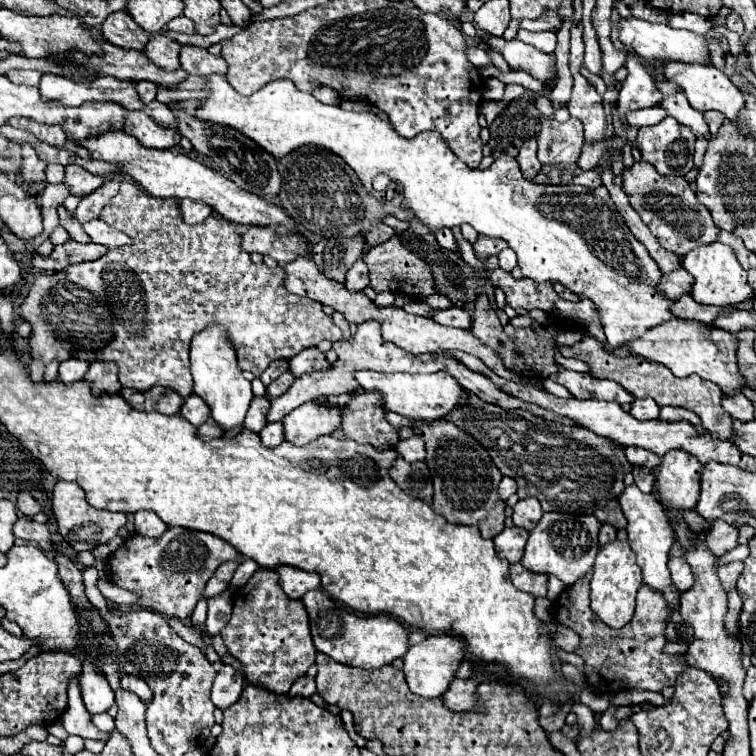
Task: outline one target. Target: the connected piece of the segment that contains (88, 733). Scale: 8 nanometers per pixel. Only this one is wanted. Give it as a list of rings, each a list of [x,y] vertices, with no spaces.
[[[73,675],[69,679],[69,703],[67,703],[67,711],[61,717],[61,723],[65,727],[67,733],[71,735],[79,735],[83,739],[103,739],[107,741],[109,733],[101,733],[93,723],[91,723],[91,715],[87,713],[83,699],[81,699],[81,689],[79,689],[79,677]]]

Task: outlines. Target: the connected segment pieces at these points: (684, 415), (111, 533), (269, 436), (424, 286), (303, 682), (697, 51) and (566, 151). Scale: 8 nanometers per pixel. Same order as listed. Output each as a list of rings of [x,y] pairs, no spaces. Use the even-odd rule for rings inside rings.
[[[661,407],[661,411],[659,411],[659,421],[681,421],[681,419],[693,423],[697,427],[697,431],[703,433],[701,421],[697,419],[697,415],[693,411],[687,411],[681,407]]]
[[[59,481],[53,489],[53,513],[59,527],[59,533],[71,543],[75,551],[93,551],[99,545],[109,543],[113,537],[119,535],[119,529],[127,523],[125,513],[113,511],[99,511],[87,505],[85,491],[75,481]]]
[[[267,423],[263,427],[263,431],[259,433],[259,437],[261,437],[265,447],[273,449],[273,447],[281,445],[283,443],[283,427],[281,427],[281,423]]]
[[[397,237],[389,239],[387,243],[381,243],[377,247],[371,247],[363,257],[365,257],[365,263],[369,267],[369,287],[375,293],[393,291],[393,293],[399,293],[399,295],[409,295],[413,299],[435,293],[431,271],[421,269],[421,259],[417,255],[405,253],[405,247],[401,245],[401,241]]]
[[[301,677],[301,679],[297,679],[295,683],[293,683],[293,687],[289,689],[289,695],[291,697],[295,697],[295,695],[299,695],[299,697],[311,697],[315,693],[315,681],[311,679],[311,677]]]
[[[621,19],[621,31],[619,31],[619,39],[623,41],[623,45],[637,53],[641,59],[647,61],[681,61],[681,63],[693,63],[693,65],[711,65],[711,51],[709,51],[709,39],[705,39],[699,33],[693,31],[685,31],[685,29],[671,29],[667,25],[659,25],[659,23],[649,23],[649,21],[641,21],[641,19]]]
[[[547,119],[541,123],[541,133],[537,135],[537,157],[541,165],[569,165],[577,161],[583,147],[583,127],[581,121],[569,119],[559,123]]]

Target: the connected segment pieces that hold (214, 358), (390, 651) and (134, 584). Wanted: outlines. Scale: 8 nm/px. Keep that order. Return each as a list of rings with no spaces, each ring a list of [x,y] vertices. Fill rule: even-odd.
[[[209,327],[201,333],[197,333],[191,341],[191,373],[193,373],[193,391],[209,405],[211,419],[223,429],[235,429],[241,427],[247,415],[247,409],[251,405],[253,393],[251,383],[243,377],[241,369],[237,367],[237,357],[233,351],[233,345],[229,343],[229,337],[221,327]]]
[[[315,589],[307,591],[303,595],[303,605],[309,613],[309,625],[311,625],[311,637],[317,647],[317,651],[333,657],[339,663],[353,665],[359,669],[379,669],[387,663],[391,663],[397,657],[403,657],[407,651],[407,635],[409,631],[387,615],[377,617],[357,617],[347,607],[337,605],[325,591]]]
[[[169,527],[159,539],[133,535],[109,557],[111,581],[123,589],[141,595],[141,607],[155,609],[163,615],[185,619],[193,613],[197,601],[203,597],[203,587],[213,571],[225,561],[237,561],[239,553],[221,537],[201,533],[185,527]]]

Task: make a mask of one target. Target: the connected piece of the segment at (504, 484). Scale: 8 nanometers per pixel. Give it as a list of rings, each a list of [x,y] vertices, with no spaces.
[[[503,477],[501,479],[501,483],[499,483],[499,495],[501,495],[501,499],[503,501],[507,501],[513,493],[517,491],[517,485],[515,485],[515,479],[509,479],[509,477]]]

